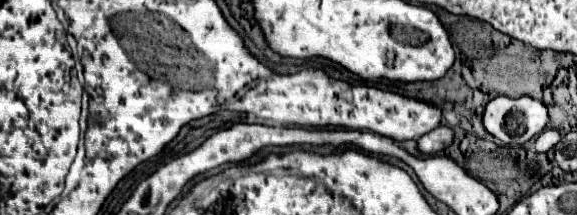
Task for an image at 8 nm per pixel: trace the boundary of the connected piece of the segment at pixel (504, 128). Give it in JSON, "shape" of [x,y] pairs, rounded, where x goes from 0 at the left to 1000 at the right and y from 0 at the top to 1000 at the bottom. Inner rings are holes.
{"shape":[[[861,447],[841,493],[837,577],[872,670],[906,679],[951,586],[951,521],[938,465],[920,447]]]}

